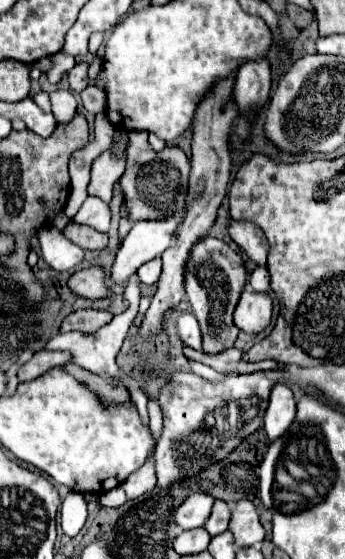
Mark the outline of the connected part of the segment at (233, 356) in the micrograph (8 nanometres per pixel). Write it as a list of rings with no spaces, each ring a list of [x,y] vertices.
[[[184,345],[184,355],[192,361],[200,361],[216,371],[236,371],[236,373],[252,373],[252,371],[266,371],[266,369],[278,369],[280,365],[276,361],[258,361],[258,363],[244,363],[240,349],[226,349],[224,353],[204,353],[194,351]]]

